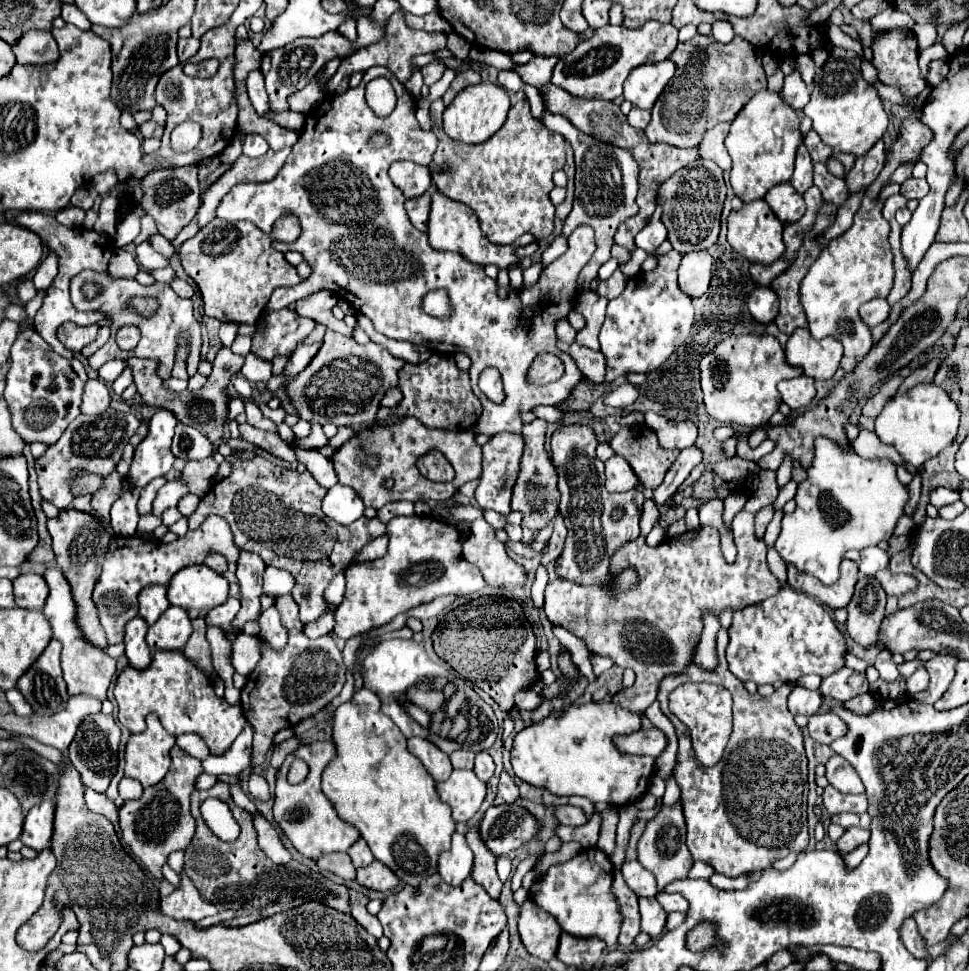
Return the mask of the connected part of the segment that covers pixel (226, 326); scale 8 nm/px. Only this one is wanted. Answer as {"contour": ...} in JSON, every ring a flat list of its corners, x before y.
{"contour":[[223,323,223,325,221,325,219,337,221,337,223,345,231,347,231,343,235,341,235,331,237,331,237,325,235,325,235,323]]}

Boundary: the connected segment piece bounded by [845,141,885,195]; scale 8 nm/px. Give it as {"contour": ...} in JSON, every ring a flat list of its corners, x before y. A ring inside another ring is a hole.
{"contour":[[883,141,875,143,873,149,865,157,857,157,853,169,845,173,845,183,847,183,849,195,855,195,861,189,869,187,875,181,875,177,879,175,883,161,885,161,885,143]]}

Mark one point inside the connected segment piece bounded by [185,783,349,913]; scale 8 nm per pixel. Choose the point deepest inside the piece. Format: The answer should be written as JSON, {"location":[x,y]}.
{"location":[235,875]}

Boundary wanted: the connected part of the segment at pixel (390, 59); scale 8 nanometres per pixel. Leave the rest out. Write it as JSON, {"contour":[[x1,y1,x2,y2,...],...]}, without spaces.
{"contour":[[397,11,393,13,389,19,387,19,387,25,385,25,385,37,377,43,371,43,367,47,361,47,357,51,353,51,349,57,345,57,345,63,339,65,339,69,335,71,335,75,327,81,327,91,329,95,337,95,337,93,343,93,347,89,347,79,353,71,367,71,369,67,373,65,383,65,387,69,393,71,393,75,405,83,411,79,413,71,417,69,413,65,413,57,415,55,423,55,423,53,433,53,433,51,441,51,445,49,447,45,447,35,445,33,427,33,427,31,413,31,413,29,407,29,405,21,403,21,403,11]]}

